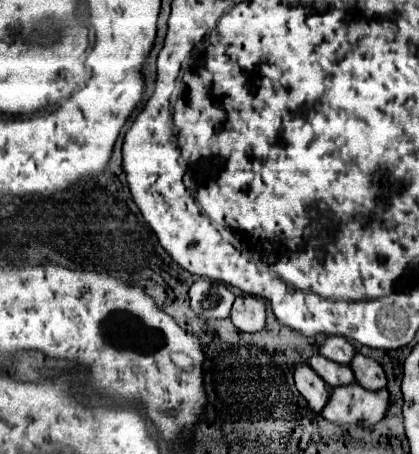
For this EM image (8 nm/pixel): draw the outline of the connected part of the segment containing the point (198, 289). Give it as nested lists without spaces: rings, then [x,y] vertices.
[[[198,280],[188,290],[190,306],[198,316],[204,318],[228,318],[234,302],[234,292],[214,280]]]

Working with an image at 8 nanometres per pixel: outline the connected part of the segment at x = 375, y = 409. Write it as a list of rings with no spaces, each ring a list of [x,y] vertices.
[[[352,382],[340,388],[328,388],[330,396],[322,408],[322,416],[336,424],[358,424],[372,426],[380,422],[388,408],[388,390],[370,392],[360,384]]]

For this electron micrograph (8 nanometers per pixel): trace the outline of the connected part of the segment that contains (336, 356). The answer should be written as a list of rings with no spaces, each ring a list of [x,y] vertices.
[[[328,336],[328,338],[320,344],[318,352],[320,352],[322,356],[334,360],[334,362],[348,364],[348,362],[352,360],[352,356],[354,356],[356,350],[354,350],[354,346],[352,346],[346,338],[340,338],[340,336]]]

